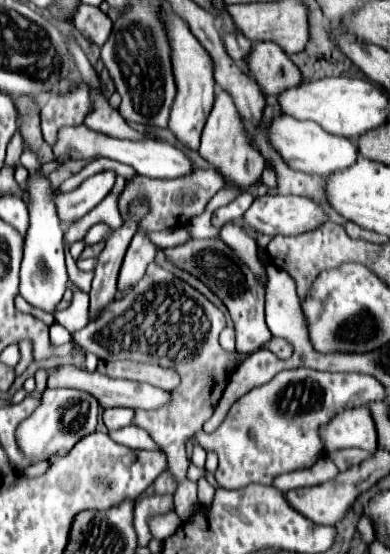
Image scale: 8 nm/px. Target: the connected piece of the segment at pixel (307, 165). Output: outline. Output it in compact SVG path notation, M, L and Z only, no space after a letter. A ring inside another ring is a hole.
M285 113L277 115L269 123L269 145L283 157L283 161L291 169L303 171L303 173L315 173L315 175L321 175L321 177L327 177L327 175L335 173L339 169L353 165L359 157L357 145L351 139L331 135L331 133L323 131L317 123L299 121L295 117L285 115Z

